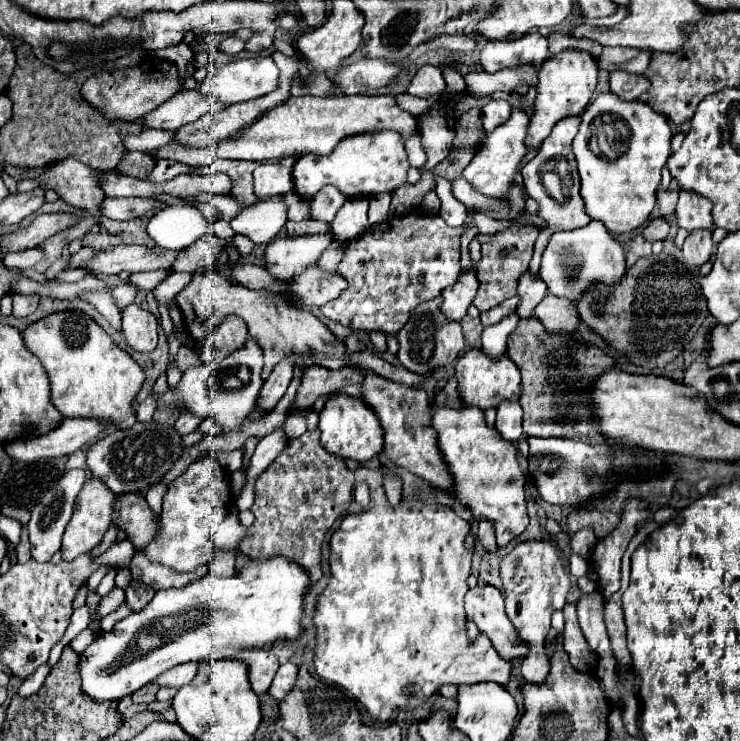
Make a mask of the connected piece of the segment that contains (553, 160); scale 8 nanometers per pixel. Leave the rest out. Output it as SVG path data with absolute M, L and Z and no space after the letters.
M568 116L564 120L558 120L550 136L542 142L538 156L522 168L524 188L538 202L538 216L546 222L546 228L540 232L544 240L548 240L548 236L552 236L552 232L558 232L560 228L582 228L584 224L592 222L592 218L588 218L584 212L580 178L572 154L572 140L578 134L578 124L580 116Z

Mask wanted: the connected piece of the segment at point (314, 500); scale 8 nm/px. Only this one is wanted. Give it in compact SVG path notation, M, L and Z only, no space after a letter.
M306 430L300 438L288 440L288 448L260 474L256 500L250 508L256 522L248 528L240 550L250 558L288 556L304 564L312 584L318 582L322 576L322 542L332 524L350 508L352 488L354 472L346 468L340 456L322 448L320 430Z

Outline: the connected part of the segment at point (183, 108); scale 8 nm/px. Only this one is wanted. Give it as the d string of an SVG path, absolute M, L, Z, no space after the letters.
M200 88L184 90L164 102L160 108L152 110L144 116L146 128L162 128L162 130L178 130L184 124L196 122L208 112L224 110L228 104L220 104L220 100L212 100L212 96L200 96Z

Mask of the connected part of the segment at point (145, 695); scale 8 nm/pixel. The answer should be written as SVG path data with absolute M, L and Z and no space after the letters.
M146 684L144 688L140 688L140 692L132 694L132 702L134 704L150 704L156 700L156 692L158 692L156 684Z

